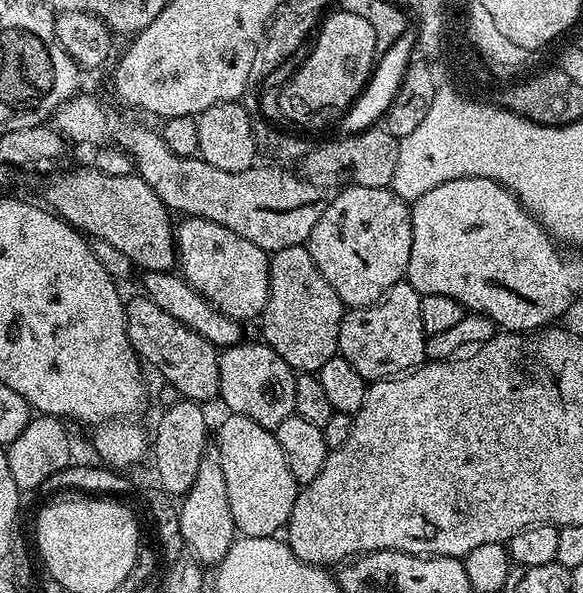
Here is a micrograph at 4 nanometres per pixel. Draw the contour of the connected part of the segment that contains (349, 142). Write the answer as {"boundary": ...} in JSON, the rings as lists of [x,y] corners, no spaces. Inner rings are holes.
{"boundary":[[[373,126],[364,132],[341,135],[339,139],[332,140],[329,144],[322,145],[321,148],[313,147],[309,151],[302,161],[302,167],[304,167],[305,172],[303,175],[305,177],[313,176],[316,180],[336,180],[341,176],[342,179],[348,180],[344,182],[358,188],[386,188],[391,185],[394,178],[394,166],[398,166],[400,141],[397,137],[391,136],[383,126]]]}

